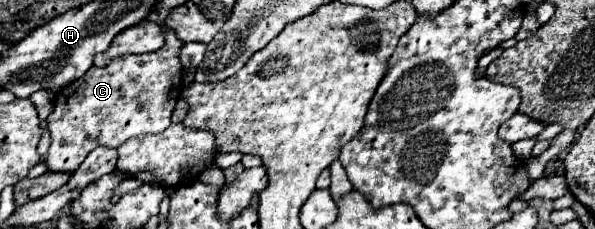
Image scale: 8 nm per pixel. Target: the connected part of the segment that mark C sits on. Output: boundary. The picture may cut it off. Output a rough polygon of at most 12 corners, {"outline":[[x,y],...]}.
{"outline":[[182,42],[92,66],[56,92],[52,172],[162,132]]}

